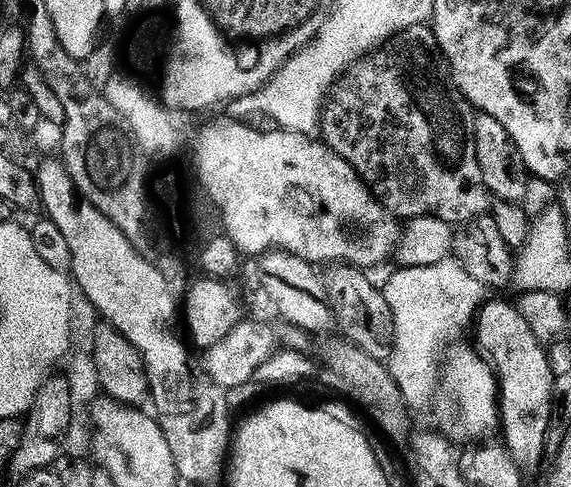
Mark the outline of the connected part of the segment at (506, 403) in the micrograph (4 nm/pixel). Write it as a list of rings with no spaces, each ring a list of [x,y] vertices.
[[[483,301],[476,314],[476,327],[478,326],[477,349],[488,359],[498,379],[498,409],[500,413],[500,435],[501,441],[510,454],[511,460],[523,471],[530,470],[544,455],[544,441],[546,430],[551,424],[551,417],[546,415],[546,386],[553,386],[555,371],[546,374],[546,370],[552,366],[551,359],[546,358],[546,350],[543,343],[534,346],[538,337],[530,338],[530,327],[522,326],[524,316],[519,312],[517,305],[506,302]]]

